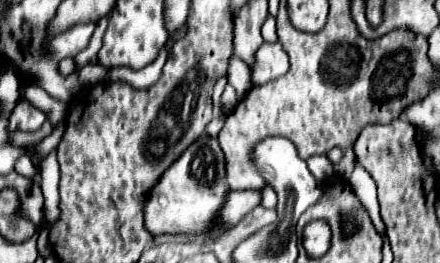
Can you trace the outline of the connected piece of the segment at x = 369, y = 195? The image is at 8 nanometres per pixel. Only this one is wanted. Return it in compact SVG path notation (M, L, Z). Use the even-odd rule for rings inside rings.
M356 166L350 176L349 183L353 184L351 186L356 192L355 194L368 211L370 218L373 218L373 224L375 224L377 232L381 234L385 226L383 226L383 220L381 220L375 181L364 168Z

